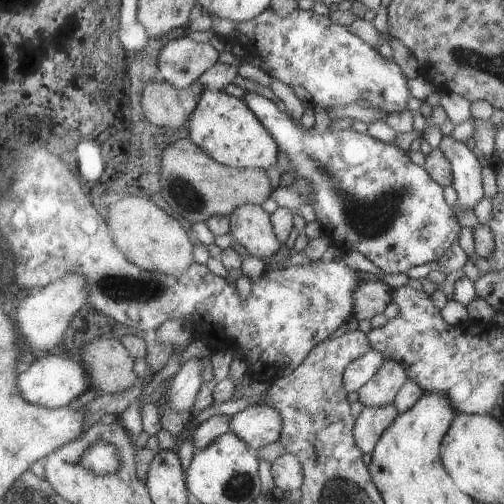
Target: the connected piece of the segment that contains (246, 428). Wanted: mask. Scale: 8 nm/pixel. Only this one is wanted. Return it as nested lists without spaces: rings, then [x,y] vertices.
[[[252,405],[231,418],[231,430],[241,436],[249,448],[259,450],[261,446],[273,444],[283,434],[283,416],[277,408],[268,405]]]

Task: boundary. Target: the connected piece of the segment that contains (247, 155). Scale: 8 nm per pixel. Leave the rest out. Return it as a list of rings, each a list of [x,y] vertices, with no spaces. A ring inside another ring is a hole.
[[[202,88],[203,95],[188,121],[190,137],[217,162],[235,168],[261,168],[269,170],[277,164],[279,144],[260,117],[249,108],[245,99],[229,96],[223,91]]]

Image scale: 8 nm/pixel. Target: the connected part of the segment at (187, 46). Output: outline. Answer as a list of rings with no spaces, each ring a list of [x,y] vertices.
[[[180,32],[161,50],[156,80],[172,83],[180,90],[196,86],[200,76],[218,63],[219,53],[210,41],[196,42]]]

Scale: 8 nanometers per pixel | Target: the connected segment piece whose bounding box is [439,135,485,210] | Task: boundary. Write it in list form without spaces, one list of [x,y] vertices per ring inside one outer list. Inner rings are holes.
[[[442,137],[439,147],[453,166],[453,186],[457,189],[459,200],[456,207],[471,210],[485,198],[483,190],[483,166],[476,152],[467,148],[467,144],[451,138]]]

